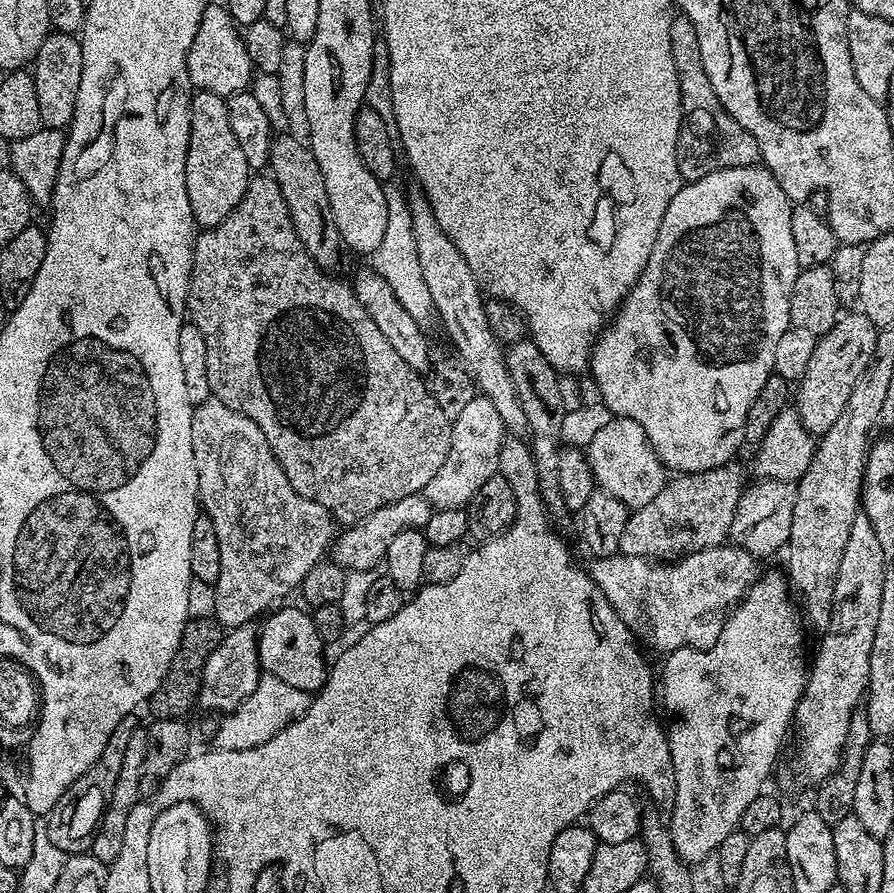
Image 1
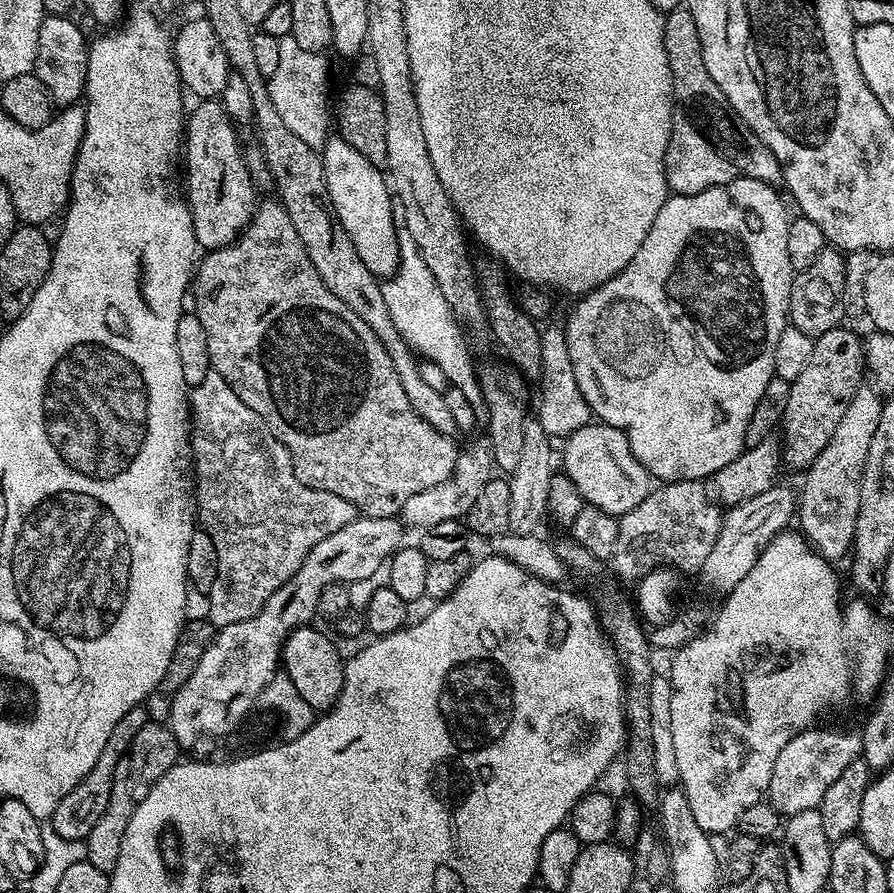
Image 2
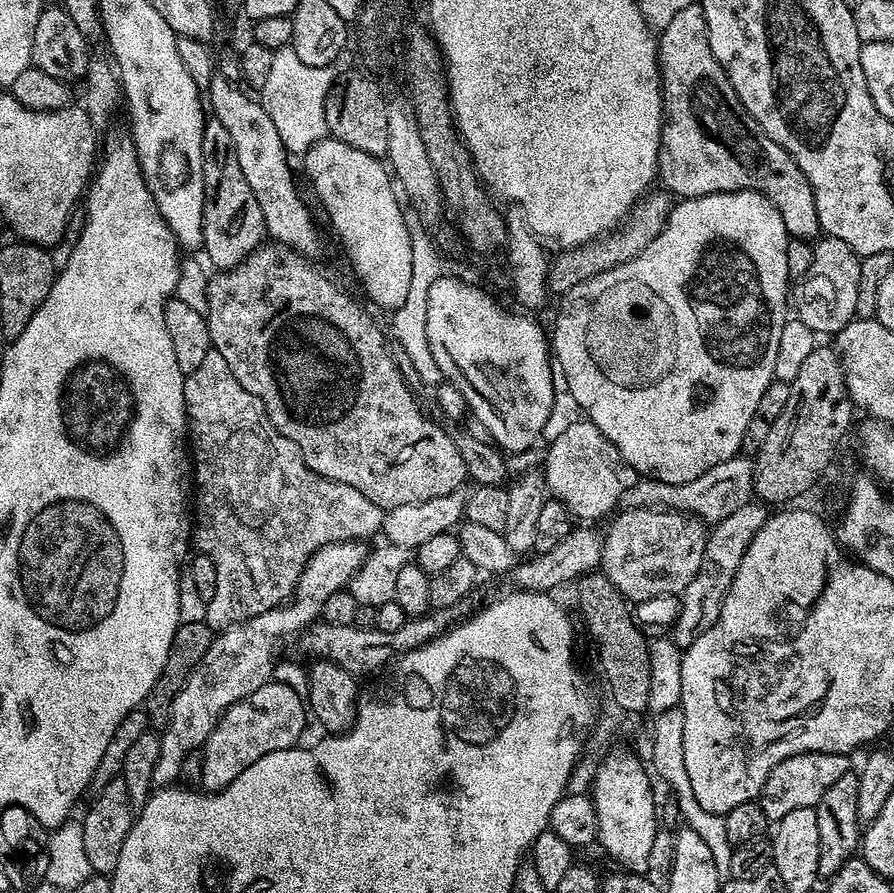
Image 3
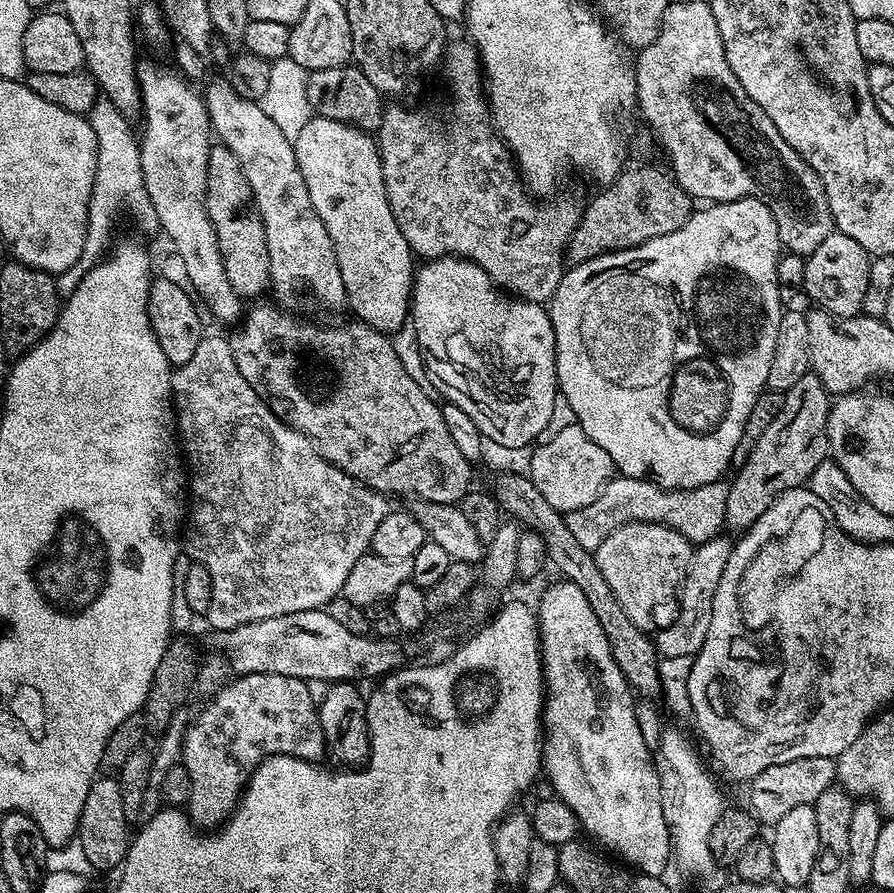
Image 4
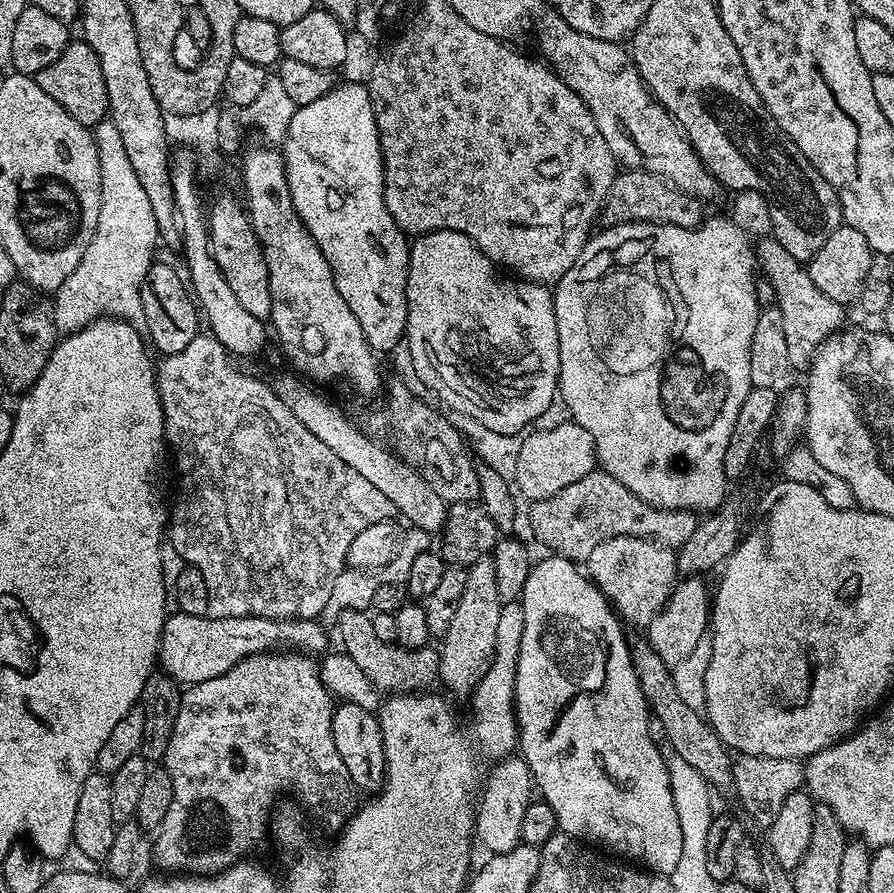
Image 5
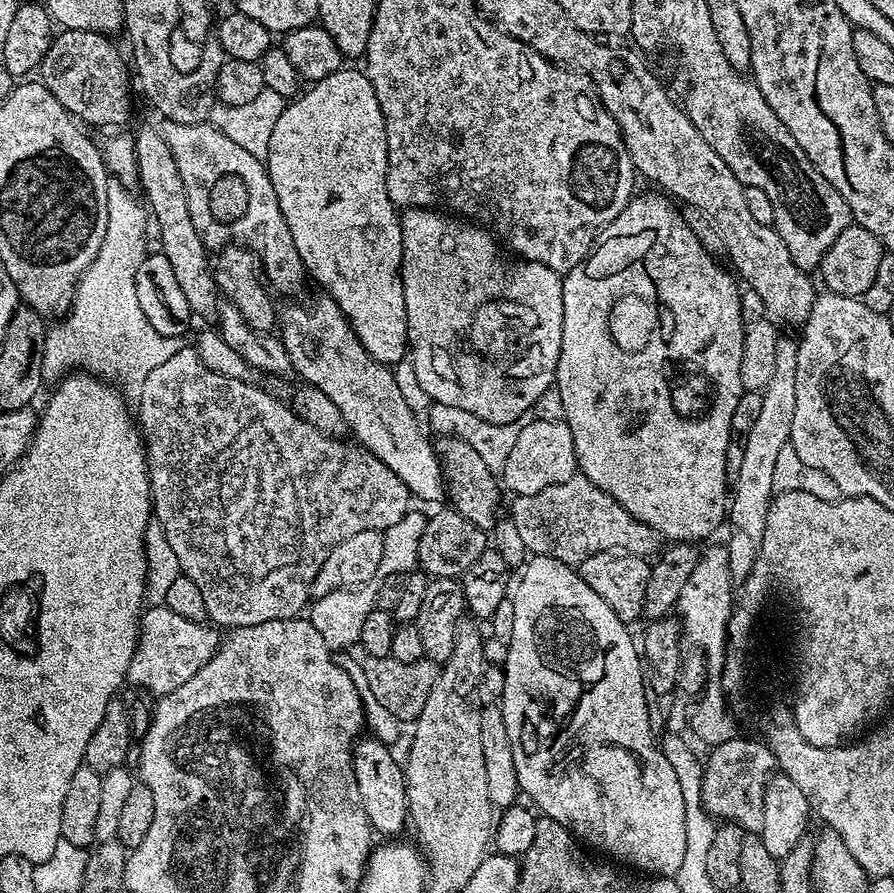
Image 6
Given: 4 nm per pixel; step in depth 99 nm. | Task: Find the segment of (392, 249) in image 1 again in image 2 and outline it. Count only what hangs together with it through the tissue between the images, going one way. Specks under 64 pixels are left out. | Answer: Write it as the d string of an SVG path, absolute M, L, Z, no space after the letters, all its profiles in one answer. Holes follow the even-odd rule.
M400 196L392 197L392 213L396 223L400 261L395 274L387 277L380 285L382 298L386 298L386 310L390 310L390 319L394 321L394 326L398 326L398 334L402 334L402 338L417 357L434 362L434 366L440 367L442 374L446 374L449 385L462 390L473 404L474 410L478 414L483 413L486 408L484 389L478 383L477 369L472 369L472 352L468 349L467 338L464 337L465 329L452 315L450 306L446 306L446 298L442 298L442 290L438 290L434 274L430 274L426 262L422 262L422 254L418 254L418 245L404 225L406 210Z

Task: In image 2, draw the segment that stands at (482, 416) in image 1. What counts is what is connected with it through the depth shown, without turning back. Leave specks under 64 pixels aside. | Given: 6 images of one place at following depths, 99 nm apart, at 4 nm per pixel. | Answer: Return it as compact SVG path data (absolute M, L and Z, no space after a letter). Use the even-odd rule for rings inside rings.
M487 443L470 445L465 452L463 449L457 455L454 470L450 478L446 478L446 482L438 482L438 486L422 490L422 494L414 494L414 498L406 501L406 506L402 506L400 511L403 523L409 529L427 530L438 526L438 522L450 522L467 517L470 506L474 506L474 501L482 491L482 486L486 486L486 482L493 479L493 476L494 461L491 447Z

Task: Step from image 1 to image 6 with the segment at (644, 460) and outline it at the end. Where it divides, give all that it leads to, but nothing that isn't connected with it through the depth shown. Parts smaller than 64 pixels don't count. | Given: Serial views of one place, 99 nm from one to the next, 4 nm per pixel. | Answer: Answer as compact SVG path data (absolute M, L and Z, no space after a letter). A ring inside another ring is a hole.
M563 419L558 421L535 420L518 437L502 471L502 484L512 491L513 497L538 494L546 486L558 486L566 478L577 475L576 455L574 454L574 434Z

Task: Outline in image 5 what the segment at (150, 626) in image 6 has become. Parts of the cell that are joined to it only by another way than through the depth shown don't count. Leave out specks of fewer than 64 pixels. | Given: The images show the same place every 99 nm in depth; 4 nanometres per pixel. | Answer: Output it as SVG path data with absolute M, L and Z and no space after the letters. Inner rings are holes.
M176 610L165 619L164 628L160 631L158 664L164 675L172 677L181 686L210 682L210 678L226 674L226 670L238 666L238 662L247 656L270 652L281 646L305 654L317 654L328 644L328 636L320 623L319 619L275 620L261 616L214 618Z

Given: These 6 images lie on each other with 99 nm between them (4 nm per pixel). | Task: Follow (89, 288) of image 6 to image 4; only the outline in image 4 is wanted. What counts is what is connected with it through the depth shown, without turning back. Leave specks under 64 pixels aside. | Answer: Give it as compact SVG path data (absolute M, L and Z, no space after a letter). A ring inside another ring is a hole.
M105 98L97 99L92 111L87 113L88 120L96 135L96 173L94 186L88 203L88 229L82 246L82 254L72 268L59 273L56 290L57 293L67 294L73 292L84 273L88 272L109 251L108 239L112 236L112 219L120 208L120 203L128 203L128 212L132 220L144 232L156 232L159 229L158 214L154 214L154 202L146 194L146 186L142 178L142 158L140 157L140 141L137 133L132 132L133 124L129 117L124 116Z

